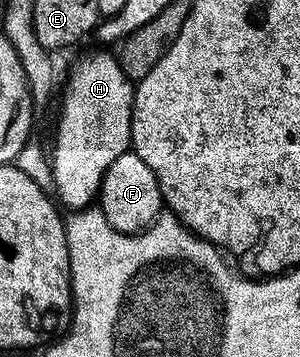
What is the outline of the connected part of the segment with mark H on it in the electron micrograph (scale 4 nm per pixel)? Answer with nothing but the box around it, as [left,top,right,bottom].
[51,50,134,210]

